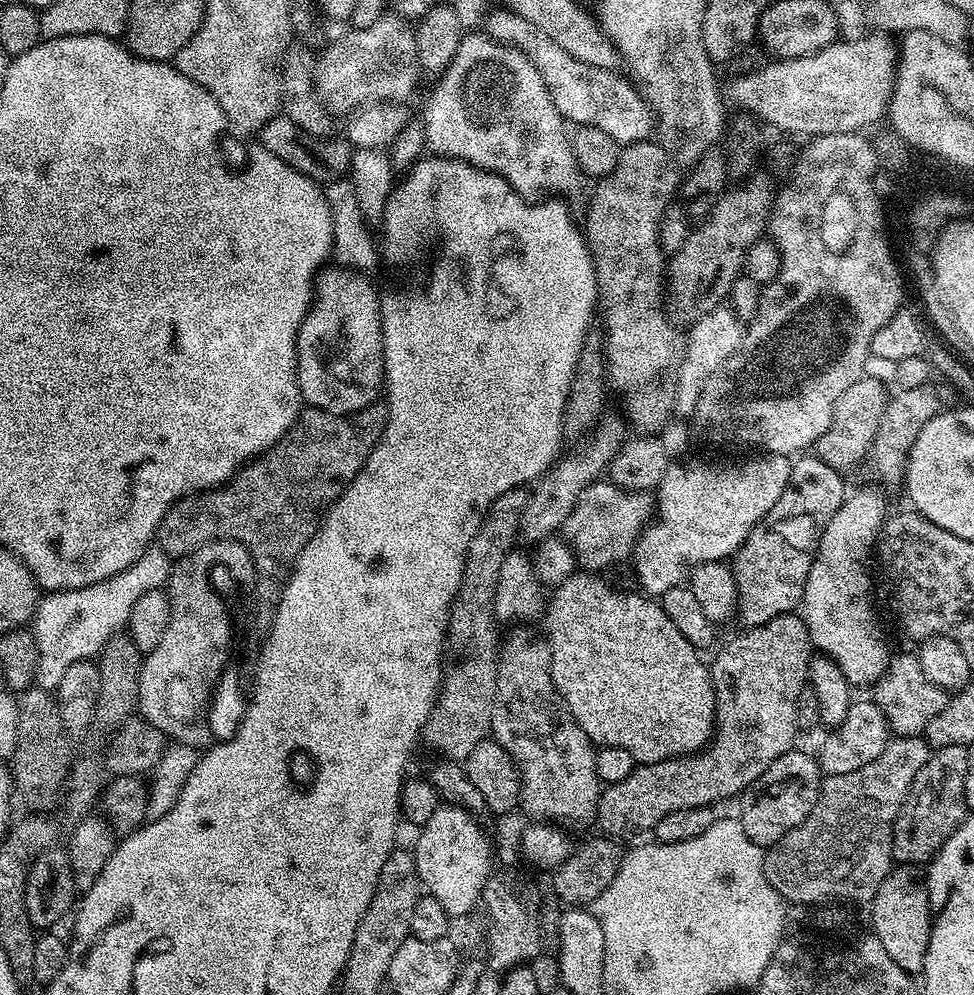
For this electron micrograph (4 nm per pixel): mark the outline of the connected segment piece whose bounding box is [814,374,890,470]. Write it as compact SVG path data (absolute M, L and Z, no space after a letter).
M865 374L861 380L854 382L838 398L836 409L832 415L828 429L814 445L814 454L826 466L837 470L852 468L864 455L873 451L878 434L878 426L882 426L882 418L886 414L886 408L890 399L889 389L880 380L870 378Z

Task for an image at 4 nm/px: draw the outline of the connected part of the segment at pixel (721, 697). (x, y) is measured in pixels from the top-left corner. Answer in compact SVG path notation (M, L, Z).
M789 614L779 616L778 618L770 618L770 622L759 624L756 628L749 628L741 631L741 636L736 636L720 653L716 656L716 661L711 661L710 671L712 673L712 684L716 688L716 726L712 733L712 738L708 742L708 747L700 749L699 752L692 753L691 756L676 756L673 760L663 760L662 762L654 762L653 764L641 764L633 767L633 772L629 776L621 778L617 784L612 784L603 789L600 793L600 801L598 802L598 810L596 811L595 823L600 824L599 830L605 837L621 838L620 836L636 836L639 832L655 829L658 822L662 822L662 818L666 818L666 814L674 814L674 810L690 810L691 808L707 808L716 806L719 800L728 800L739 797L745 790L752 785L755 780L762 774L766 774L766 770L775 760L782 758L782 754L793 751L798 735L796 726L796 707L798 706L798 698L801 690L806 687L808 678L808 664L812 661L814 655L814 647L808 627L805 624L805 617L800 614Z

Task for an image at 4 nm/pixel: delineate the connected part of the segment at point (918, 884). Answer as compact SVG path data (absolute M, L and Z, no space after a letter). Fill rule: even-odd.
M897 865L878 886L868 910L870 910L870 930L882 944L882 948L909 975L923 973L929 937L932 934L934 908L931 908L931 893L923 871L915 865Z

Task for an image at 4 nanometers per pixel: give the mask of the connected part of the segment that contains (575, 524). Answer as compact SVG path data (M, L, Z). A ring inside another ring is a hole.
M601 478L596 483L586 486L570 514L566 518L562 535L569 544L572 545L572 553L576 555L576 563L585 573L600 574L603 568L608 568L611 564L616 564L619 560L624 560L633 555L636 541L640 538L640 533L648 527L654 516L654 500L646 492L628 492L624 488Z

